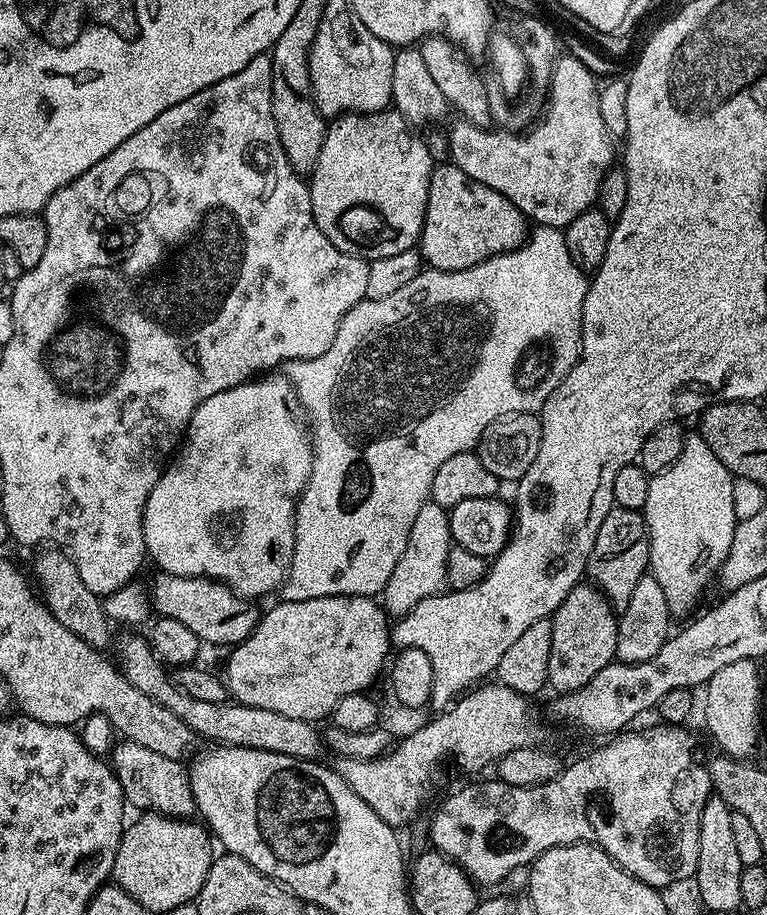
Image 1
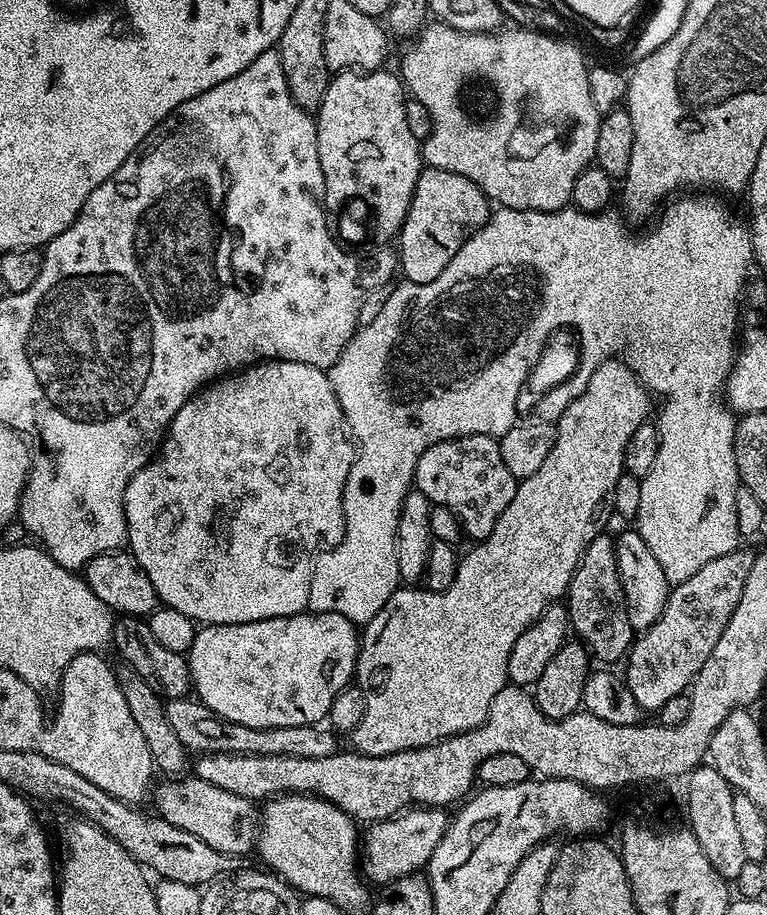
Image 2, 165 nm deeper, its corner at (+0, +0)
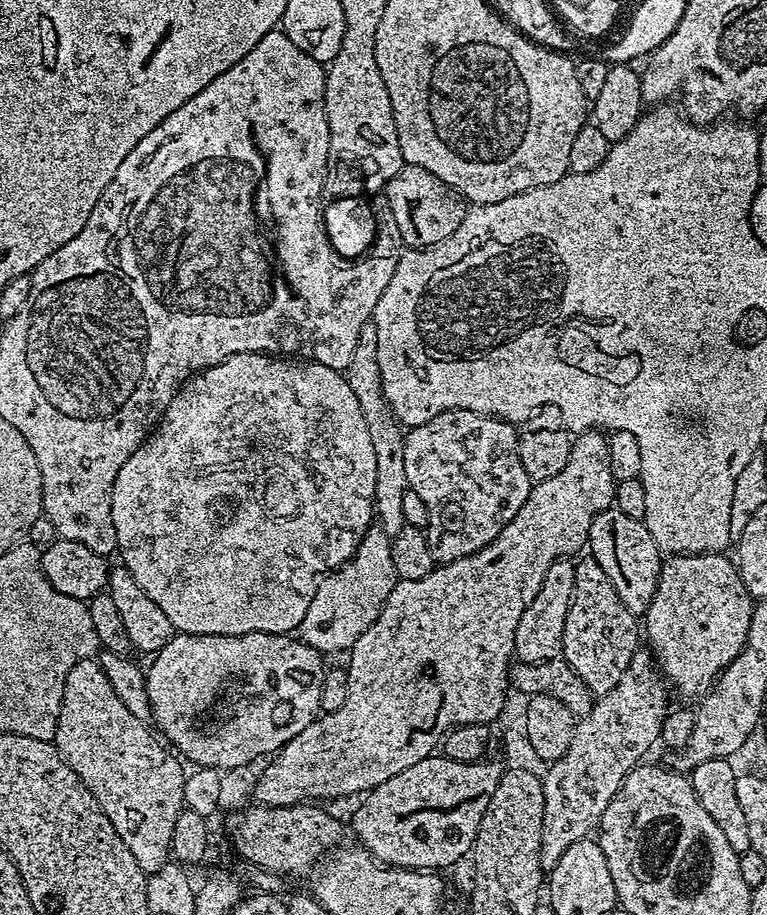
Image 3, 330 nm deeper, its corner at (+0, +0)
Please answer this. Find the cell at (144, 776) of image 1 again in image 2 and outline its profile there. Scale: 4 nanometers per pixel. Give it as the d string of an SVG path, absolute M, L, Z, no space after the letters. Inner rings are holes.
M168 778L163 782L154 788L154 812L161 820L178 826L178 830L186 830L186 834L194 834L194 838L202 838L206 846L214 846L222 854L244 858L251 848L253 851L258 840L258 808L253 801L195 778Z

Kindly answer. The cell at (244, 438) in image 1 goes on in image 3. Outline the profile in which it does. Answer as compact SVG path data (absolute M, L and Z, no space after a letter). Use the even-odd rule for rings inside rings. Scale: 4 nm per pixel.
M262 352L234 354L230 358L218 362L218 366L210 366L206 371L192 375L174 394L170 406L166 406L164 417L160 419L158 427L148 433L147 438L142 442L142 446L138 446L138 450L134 450L134 454L130 454L130 458L126 458L122 470L118 470L118 478L114 478L114 490L110 502L110 514L114 514L118 556L124 559L121 560L123 567L128 568L130 574L134 574L134 582L138 582L138 586L142 586L142 590L146 590L146 595L166 613L166 618L170 618L170 622L176 627L177 633L185 636L241 636L251 632L292 634L299 629L302 618L306 618L306 610L310 610L310 602L314 602L314 594L321 577L339 569L341 564L346 563L358 550L366 530L373 527L374 501L372 495L374 494L375 473L374 445L370 443L370 430L366 430L366 418L362 418L362 406L358 406L358 397L354 395L354 390L350 390L350 382L344 372L335 372L330 366L313 364L299 358L281 358L275 354Z

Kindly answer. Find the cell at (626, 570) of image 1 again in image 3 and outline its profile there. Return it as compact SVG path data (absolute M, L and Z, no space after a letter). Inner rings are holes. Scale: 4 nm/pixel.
M581 555L575 565L572 605L566 614L566 630L562 634L562 659L579 674L591 692L602 697L614 690L622 674L626 674L630 658L634 658L637 648L641 647L642 628L638 617L630 614L622 598L618 598L614 582L606 578L606 570L598 566L592 555Z

